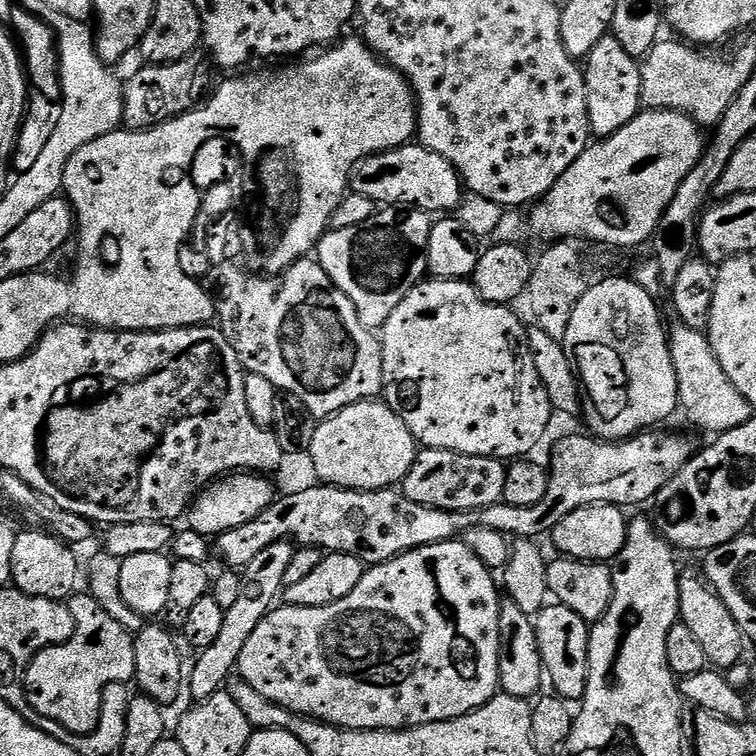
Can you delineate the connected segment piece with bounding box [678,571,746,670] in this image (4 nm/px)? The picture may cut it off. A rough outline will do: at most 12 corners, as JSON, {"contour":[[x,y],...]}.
{"contour":[[699,571],[678,586],[679,623],[727,670],[745,659],[744,632]]}

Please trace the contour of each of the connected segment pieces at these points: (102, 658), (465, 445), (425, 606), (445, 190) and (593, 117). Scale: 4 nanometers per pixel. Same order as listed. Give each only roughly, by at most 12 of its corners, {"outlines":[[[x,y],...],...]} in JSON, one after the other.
{"outlines":[[[93,596],[24,671],[24,697],[79,736],[106,686],[135,681],[134,636]],[[425,278],[382,329],[417,445],[527,457],[554,409],[528,328]],[[460,538],[268,612],[239,679],[351,732],[500,687],[493,569]],[[418,142],[367,156],[350,188],[377,206],[451,213],[458,170]],[[606,35],[583,65],[593,137],[642,111],[640,64]]]}

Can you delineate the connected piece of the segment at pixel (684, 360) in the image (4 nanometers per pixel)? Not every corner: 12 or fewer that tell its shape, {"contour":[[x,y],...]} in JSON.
{"contour":[[669,327],[679,407],[712,434],[754,418],[701,330]]}

